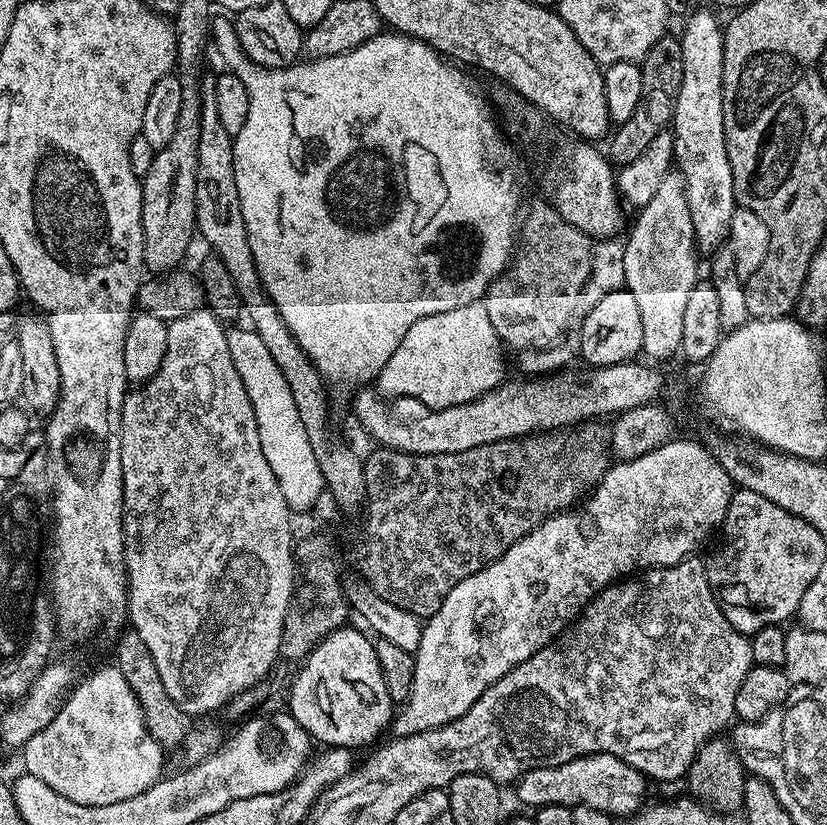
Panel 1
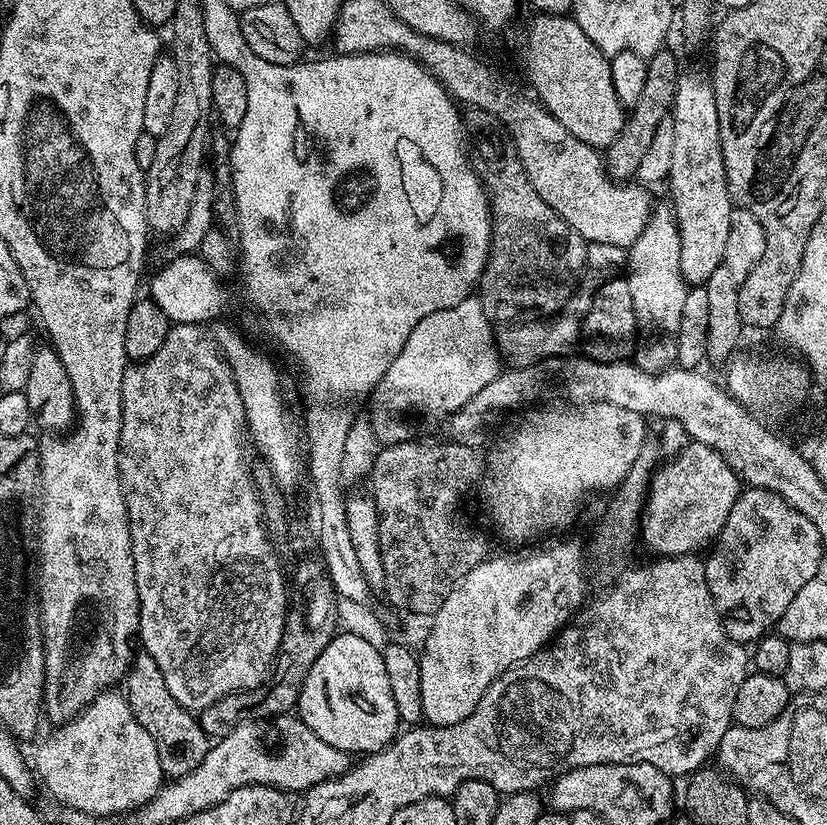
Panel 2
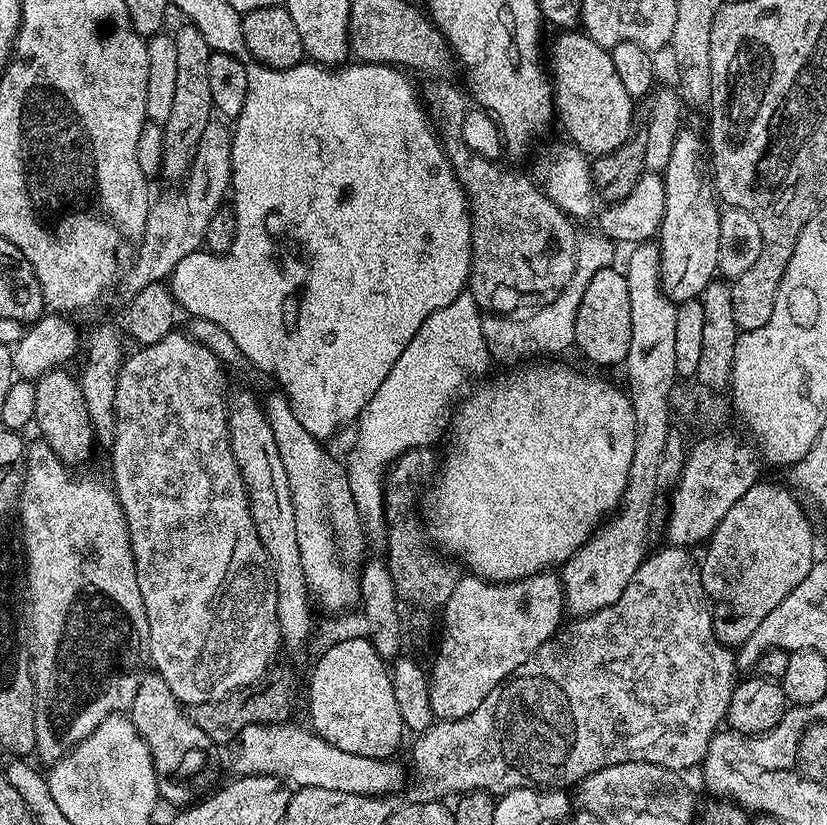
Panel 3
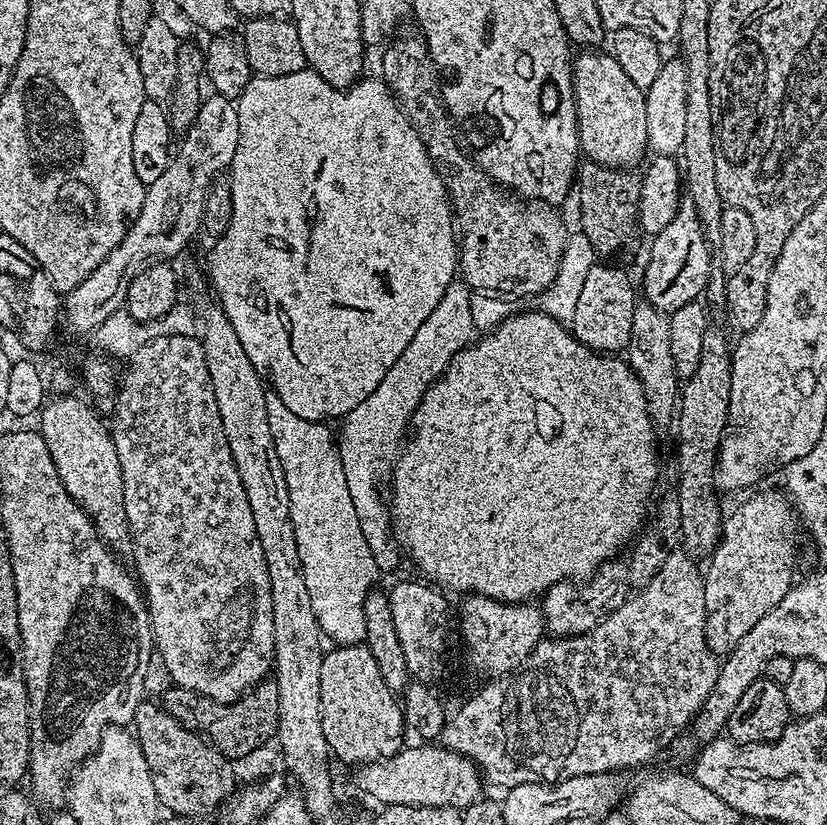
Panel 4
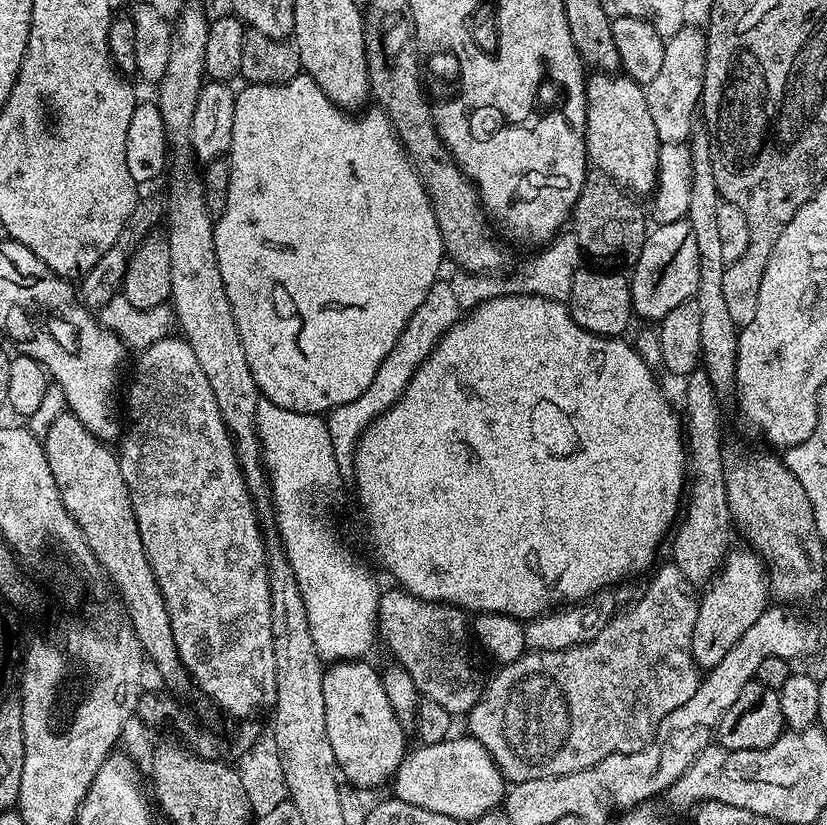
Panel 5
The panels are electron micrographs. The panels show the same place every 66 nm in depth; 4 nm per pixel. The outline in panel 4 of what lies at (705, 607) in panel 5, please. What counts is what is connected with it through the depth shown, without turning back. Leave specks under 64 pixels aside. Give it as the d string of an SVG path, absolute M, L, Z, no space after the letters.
M783 491L755 492L748 494L753 496L746 497L729 516L727 513L723 517L720 541L707 557L708 568L706 564L703 569L706 590L706 646L710 646L710 650L717 654L734 650L734 646L742 642L746 630L751 630L758 623L758 618L762 618L762 614L770 614L770 610L774 610L774 606L778 606L778 602L786 598L794 583L792 567L796 564L796 548L788 536L796 532L797 513Z

